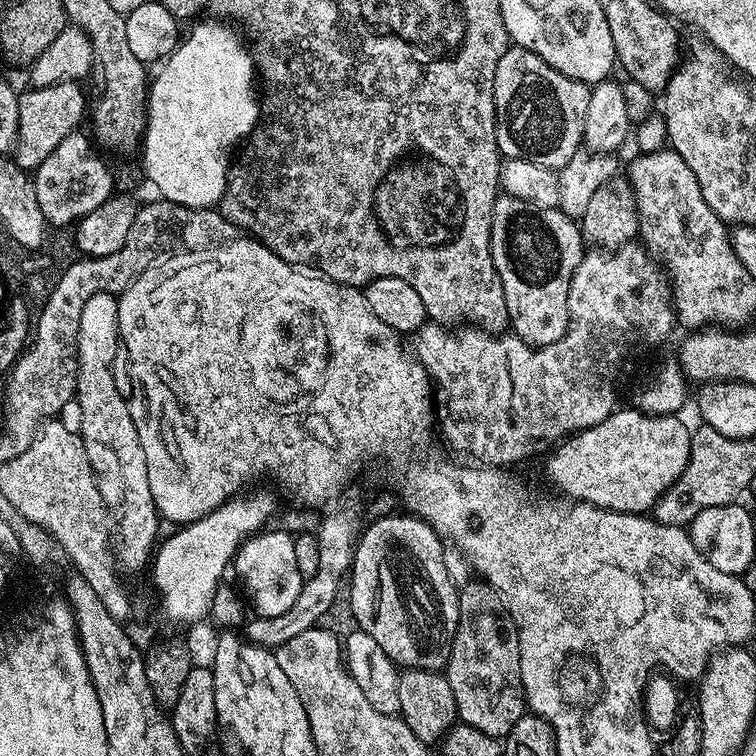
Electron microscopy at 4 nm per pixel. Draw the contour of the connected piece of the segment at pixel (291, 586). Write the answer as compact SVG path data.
M261 530L255 536L249 536L236 552L234 561L234 572L236 568L241 582L244 583L243 591L250 601L251 611L257 616L273 616L290 610L306 579L298 574L293 533L268 531Z

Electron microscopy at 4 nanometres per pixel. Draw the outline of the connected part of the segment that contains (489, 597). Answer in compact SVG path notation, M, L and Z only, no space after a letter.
M473 579L471 583L459 589L459 593L458 630L454 634L454 642L446 669L450 690L454 690L456 714L463 723L474 726L474 730L482 730L482 734L503 738L510 730L514 730L514 722L518 722L518 718L522 718L526 714L516 624L504 608L500 595L483 579Z

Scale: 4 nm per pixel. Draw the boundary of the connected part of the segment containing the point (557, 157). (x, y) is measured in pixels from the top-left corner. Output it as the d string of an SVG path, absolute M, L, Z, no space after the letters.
M510 46L506 50L506 54L502 54L502 58L498 62L498 70L494 70L494 102L496 103L496 147L500 149L501 157L509 160L525 160L526 162L534 162L543 168L559 170L566 166L566 162L570 162L570 158L574 158L576 152L581 151L582 141L584 139L584 127L586 126L586 110L590 107L591 87L582 82L578 82L574 78L570 78L566 74L562 74L558 70L554 70L546 62L542 62L542 58L538 58L538 54L534 54L525 48Z

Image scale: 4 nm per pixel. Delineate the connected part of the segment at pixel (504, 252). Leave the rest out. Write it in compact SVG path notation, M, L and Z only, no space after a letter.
M500 194L492 207L492 257L502 278L502 294L506 294L506 310L511 331L531 348L550 346L558 342L568 329L568 295L574 270L586 251L586 241L580 225L559 208L539 208L522 202L511 194Z

